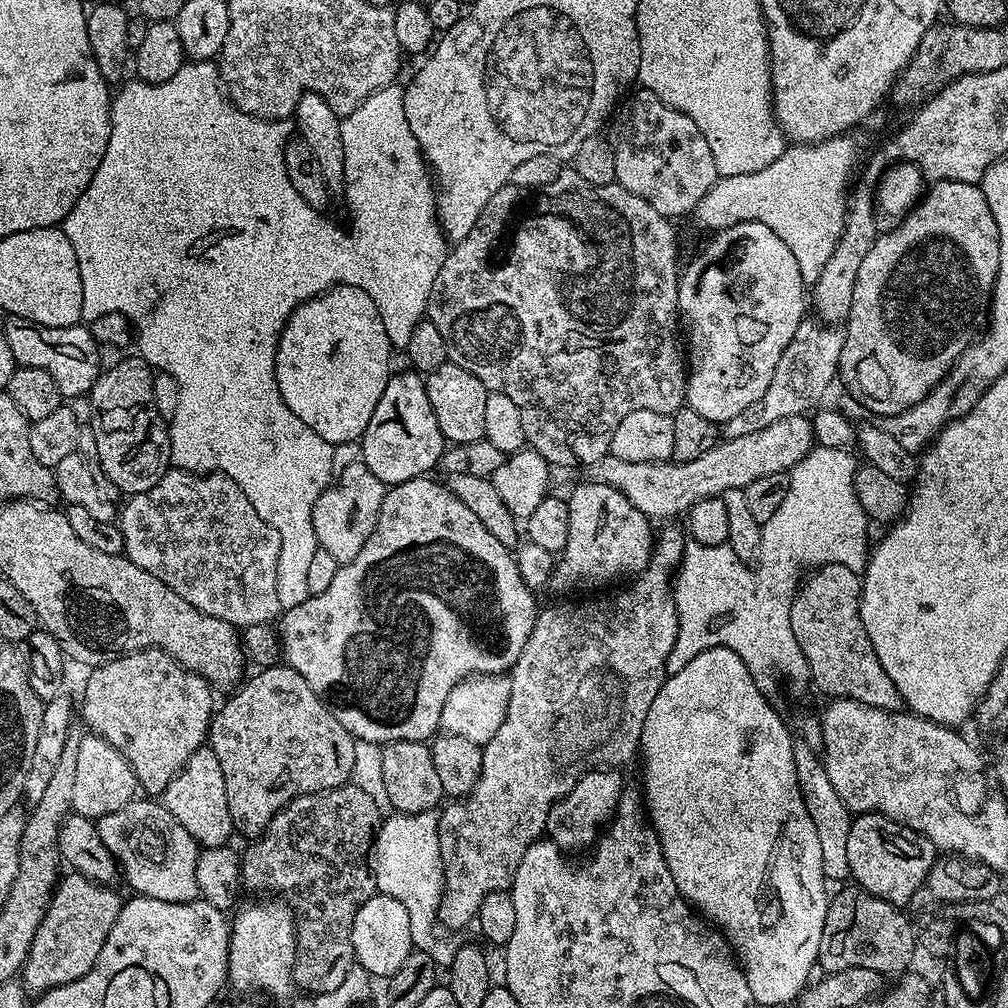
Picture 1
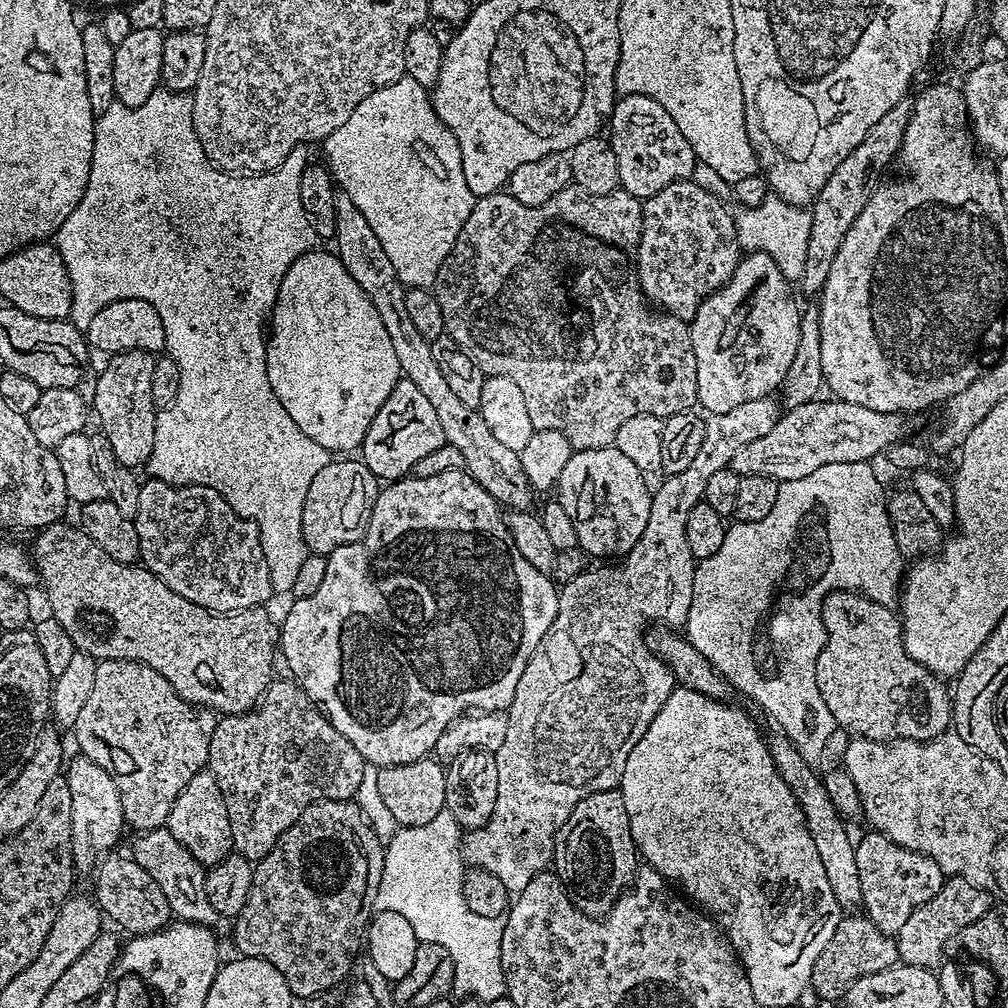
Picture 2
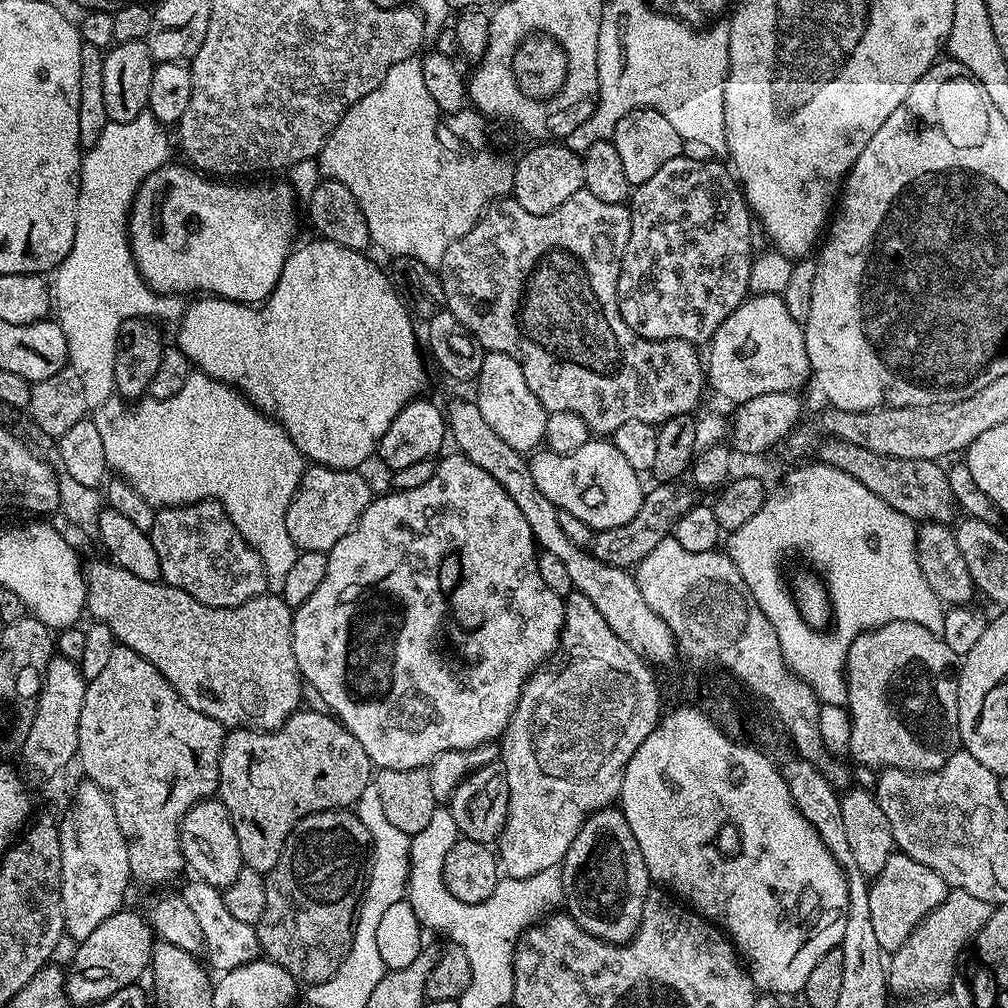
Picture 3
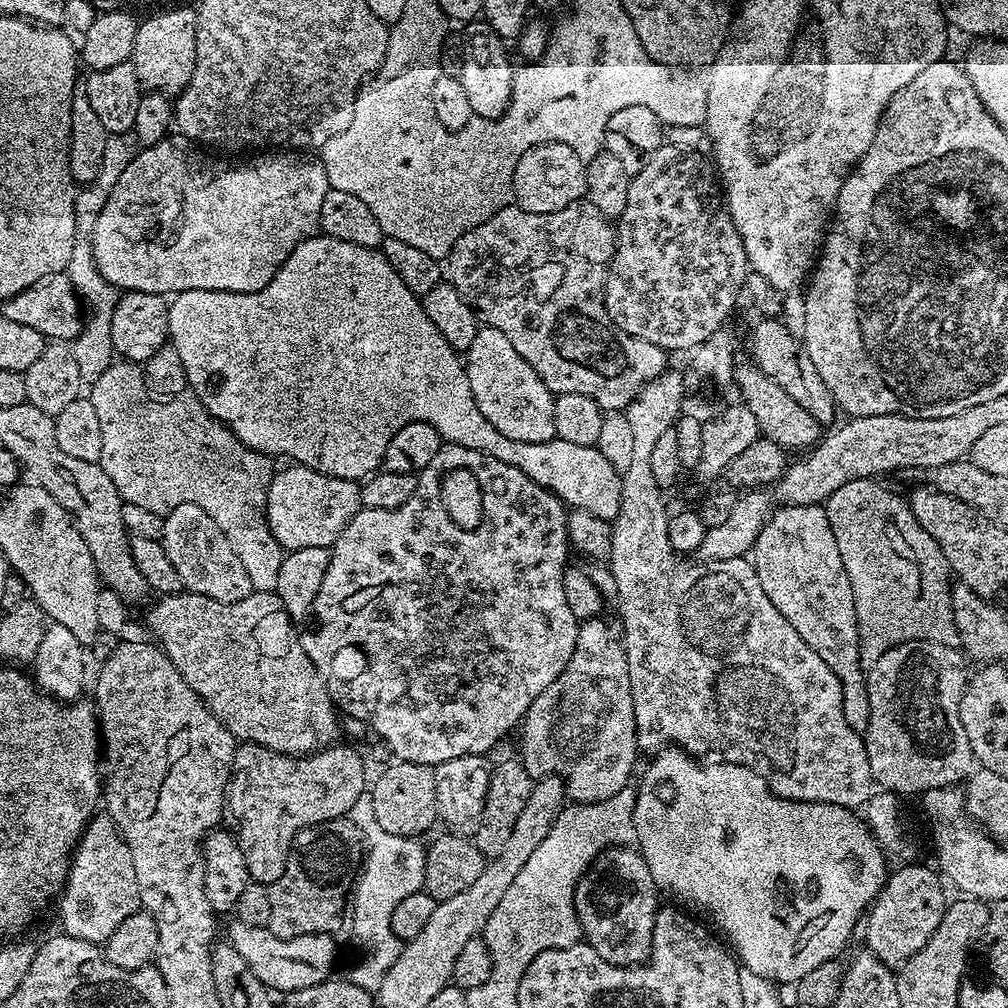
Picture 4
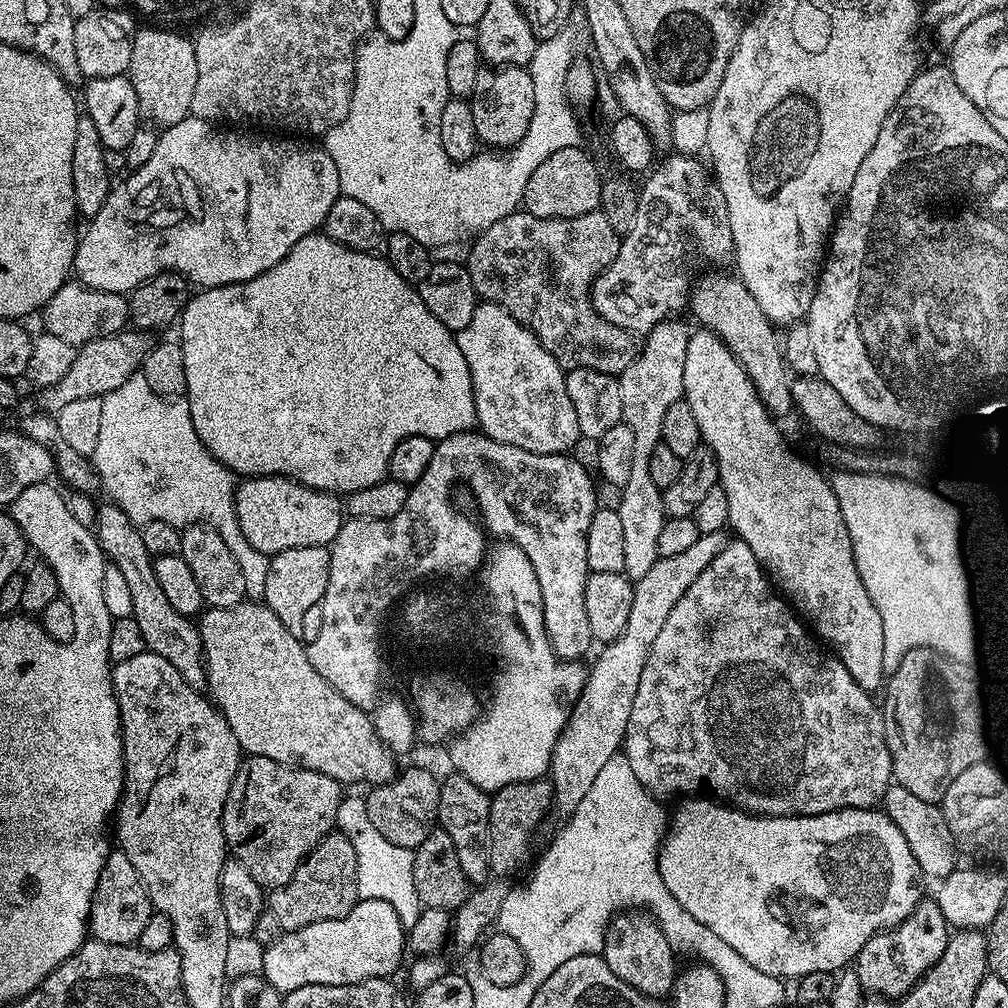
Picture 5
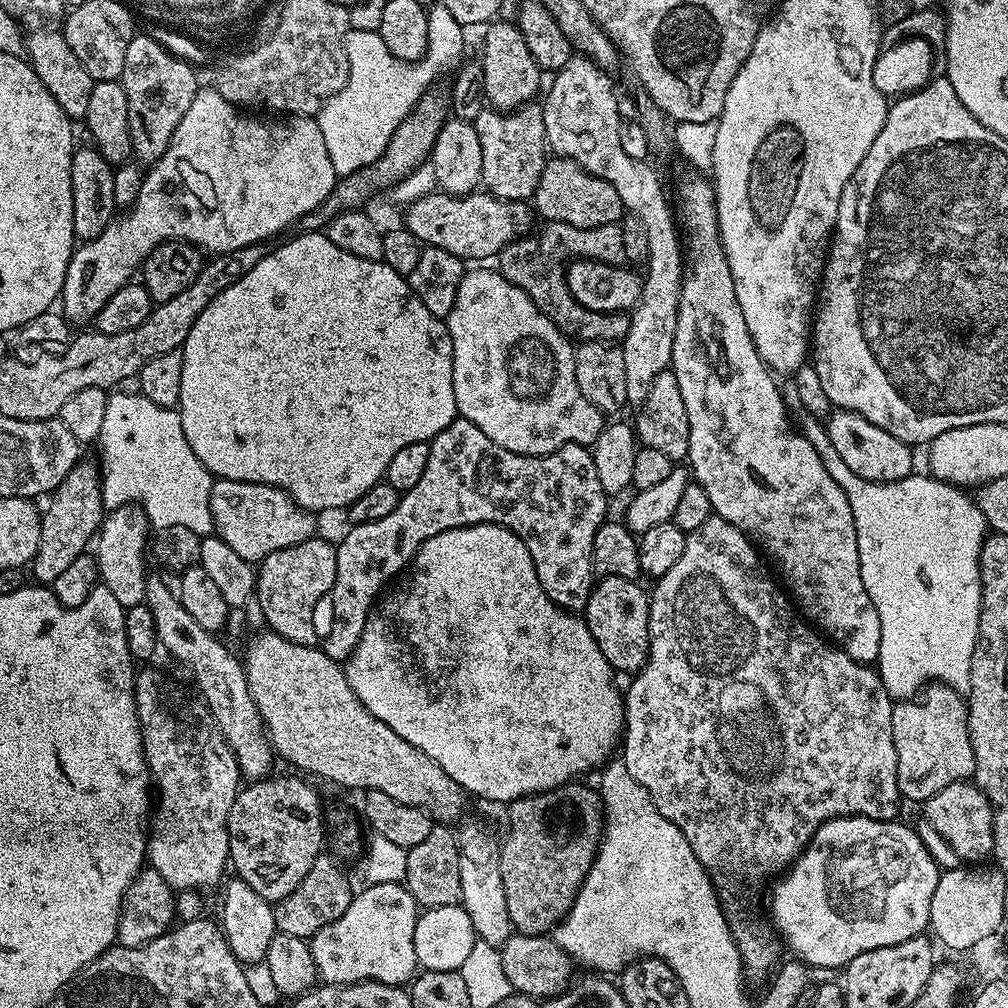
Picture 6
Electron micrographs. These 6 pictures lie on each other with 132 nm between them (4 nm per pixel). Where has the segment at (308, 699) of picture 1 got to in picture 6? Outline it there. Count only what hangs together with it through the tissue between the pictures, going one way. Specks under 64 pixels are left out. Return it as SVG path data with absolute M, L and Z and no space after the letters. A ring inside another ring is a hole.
M276 774L267 782L245 783L234 798L234 806L230 806L228 859L234 868L236 864L235 875L269 902L286 898L286 894L290 894L294 886L306 878L310 866L314 866L326 848L326 820L324 824L324 808L320 805L320 796L307 784L307 779L296 776Z

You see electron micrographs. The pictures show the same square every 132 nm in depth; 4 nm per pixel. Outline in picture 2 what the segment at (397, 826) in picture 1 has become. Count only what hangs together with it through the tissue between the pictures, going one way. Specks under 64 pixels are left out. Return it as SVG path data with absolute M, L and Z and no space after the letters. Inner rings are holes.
M443 811L438 814L438 818L426 822L426 826L397 827L382 852L384 868L379 869L380 884L376 888L374 908L376 912L402 914L402 918L410 922L419 943L446 946L446 950L450 950L450 958L454 962L452 992L457 997L485 1002L497 1000L508 991L506 969L502 966L504 921L501 918L482 918L482 914L474 914L474 910L466 906L461 865L448 865L448 824L450 817L447 811Z

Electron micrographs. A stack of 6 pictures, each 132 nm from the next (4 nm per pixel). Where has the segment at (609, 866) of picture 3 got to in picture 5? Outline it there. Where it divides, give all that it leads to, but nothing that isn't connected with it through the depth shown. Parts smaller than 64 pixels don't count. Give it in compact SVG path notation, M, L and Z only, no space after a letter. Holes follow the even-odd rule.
M625 910L616 913L608 922L604 932L604 950L602 953L606 966L622 978L634 990L644 996L664 998L676 985L678 967L677 953L673 952L666 934L657 926L656 921L643 910Z

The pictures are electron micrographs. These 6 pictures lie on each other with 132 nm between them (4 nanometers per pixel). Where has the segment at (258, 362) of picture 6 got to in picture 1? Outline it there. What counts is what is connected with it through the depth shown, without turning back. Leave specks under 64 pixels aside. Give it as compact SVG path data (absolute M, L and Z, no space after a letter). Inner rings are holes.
M337 284L299 304L288 315L276 347L278 390L286 406L314 434L322 434L334 446L355 445L370 426L370 417L382 398L382 390L386 390L392 355L386 326L382 326L378 306L374 306L370 294L349 284ZM589 479L589 484L580 484L573 490L572 496L567 497L570 510L570 542L566 542L563 552L559 553L558 563L552 570L551 587L560 592L572 592L576 584L600 584L603 580L620 580L623 576L635 577L648 567L652 559L654 547L654 528L650 525L649 517L642 514L614 486L601 484L599 480Z

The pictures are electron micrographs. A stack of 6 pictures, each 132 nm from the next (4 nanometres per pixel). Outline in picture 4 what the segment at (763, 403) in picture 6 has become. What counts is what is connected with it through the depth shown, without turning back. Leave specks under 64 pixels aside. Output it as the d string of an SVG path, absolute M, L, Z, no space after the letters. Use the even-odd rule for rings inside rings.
M786 504L779 507L765 522L763 530L758 534L750 553L754 570L758 574L758 582L762 582L762 591L770 602L774 602L774 610L798 630L798 638L830 666L830 670L844 687L842 694L842 714L846 716L846 726L850 730L863 733L870 722L870 694L865 669L860 663L860 635L856 621L854 594L850 586L850 578L842 566L842 554L838 554L838 542L834 538L834 530L830 526L827 507L811 504L810 506L794 506Z

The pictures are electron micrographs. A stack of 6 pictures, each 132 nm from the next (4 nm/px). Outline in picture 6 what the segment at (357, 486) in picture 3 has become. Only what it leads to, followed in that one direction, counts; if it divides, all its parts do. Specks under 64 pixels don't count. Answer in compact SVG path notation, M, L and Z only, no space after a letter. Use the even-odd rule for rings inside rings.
M213 479L210 490L210 512L215 535L235 550L241 558L249 562L265 560L274 550L286 550L286 546L298 546L298 542L306 542L317 535L316 520L313 513L307 512L294 498L290 498L280 488L269 484L255 484L254 482L238 482L237 480Z

